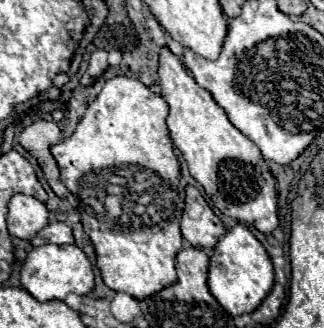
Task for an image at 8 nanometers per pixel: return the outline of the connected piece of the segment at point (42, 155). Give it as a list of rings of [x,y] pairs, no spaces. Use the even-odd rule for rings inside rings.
[[[38,120],[30,126],[26,126],[22,130],[22,134],[18,136],[18,142],[38,160],[50,188],[54,190],[54,194],[58,198],[66,198],[68,188],[60,182],[60,170],[58,170],[58,164],[56,164],[54,156],[50,154],[50,146],[62,142],[62,138],[64,136],[62,136],[58,124],[48,122],[48,120]]]

